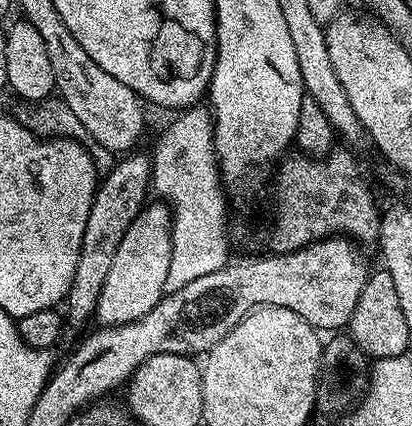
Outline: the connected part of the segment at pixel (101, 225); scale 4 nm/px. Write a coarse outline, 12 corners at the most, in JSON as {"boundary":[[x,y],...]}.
{"boundary":[[151,157],[101,177],[70,287],[68,324],[94,316],[112,258],[151,191]]}

